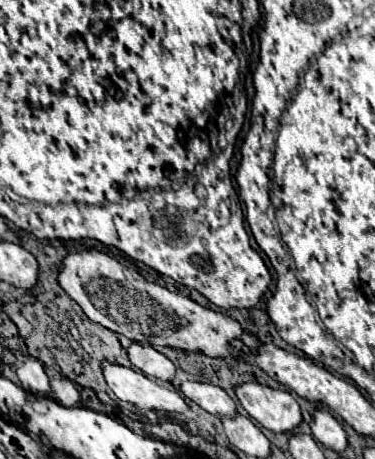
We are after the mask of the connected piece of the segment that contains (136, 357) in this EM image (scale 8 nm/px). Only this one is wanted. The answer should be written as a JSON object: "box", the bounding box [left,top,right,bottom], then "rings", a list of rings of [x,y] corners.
{"box":[128,341,176,381],"rings":[[[134,341],[128,347],[128,357],[130,357],[130,363],[136,369],[140,369],[146,377],[156,377],[156,379],[164,379],[164,381],[174,379],[174,371],[176,371],[174,363],[150,345],[140,345]]]}

